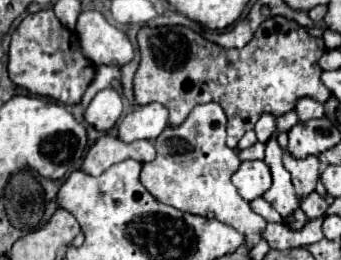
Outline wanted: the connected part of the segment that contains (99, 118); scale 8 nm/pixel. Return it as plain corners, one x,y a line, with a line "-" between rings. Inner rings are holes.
107,87
107,89
101,89
93,101
87,105
87,111
85,111
85,119
99,131
107,131
111,129
117,119
121,117
121,111
123,111
123,101
121,101
121,95

